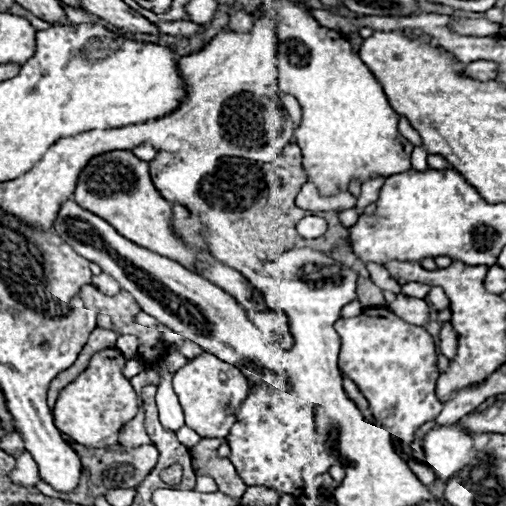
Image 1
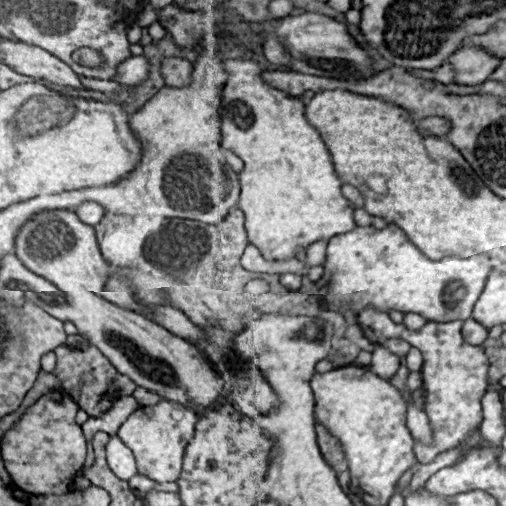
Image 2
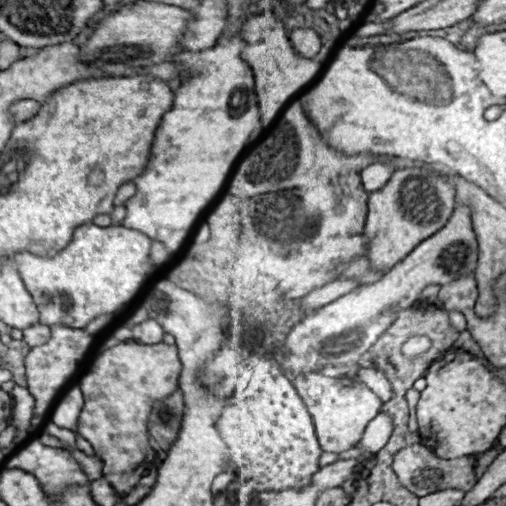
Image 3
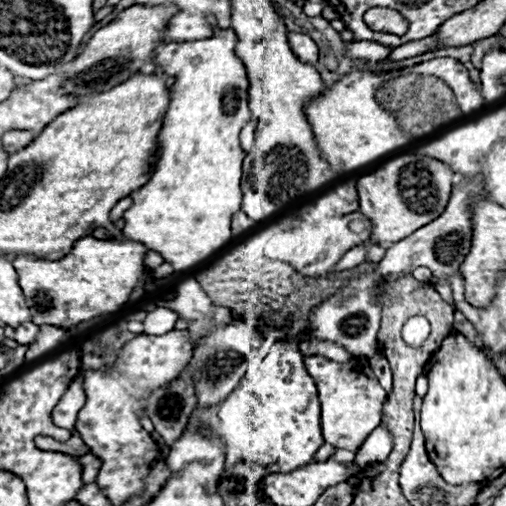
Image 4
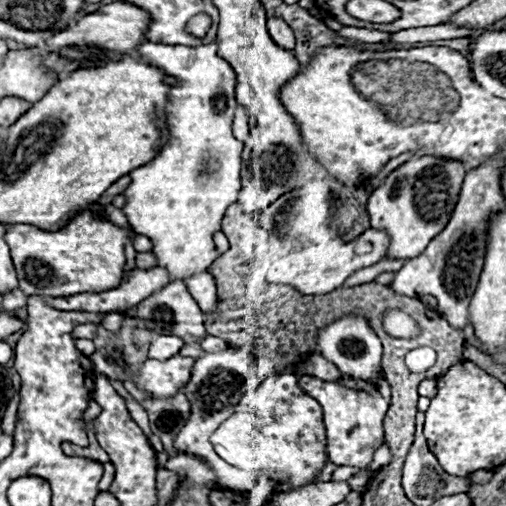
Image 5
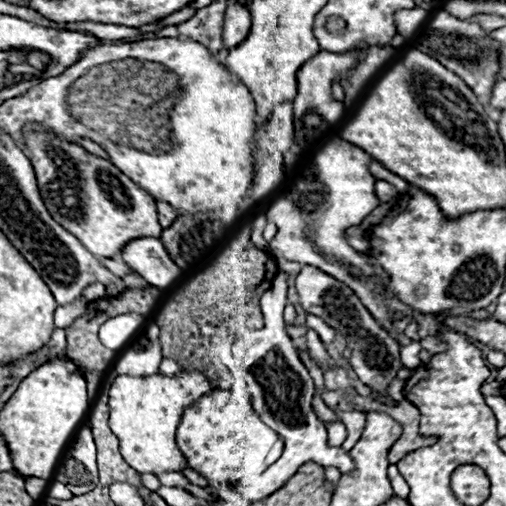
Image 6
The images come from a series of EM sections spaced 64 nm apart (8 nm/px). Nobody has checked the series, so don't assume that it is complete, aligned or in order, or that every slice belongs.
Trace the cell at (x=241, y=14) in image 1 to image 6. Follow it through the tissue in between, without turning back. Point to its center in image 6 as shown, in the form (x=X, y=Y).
(x=238, y=22)

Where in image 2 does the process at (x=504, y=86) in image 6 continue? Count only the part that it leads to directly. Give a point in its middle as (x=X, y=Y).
(x=436, y=126)

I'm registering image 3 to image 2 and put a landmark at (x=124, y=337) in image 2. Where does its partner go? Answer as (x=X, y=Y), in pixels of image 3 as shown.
(x=370, y=310)

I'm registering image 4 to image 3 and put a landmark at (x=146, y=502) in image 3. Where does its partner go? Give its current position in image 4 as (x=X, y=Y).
(x=149, y=498)

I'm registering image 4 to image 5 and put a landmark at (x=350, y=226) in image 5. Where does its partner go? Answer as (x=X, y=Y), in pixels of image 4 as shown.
(x=340, y=205)

